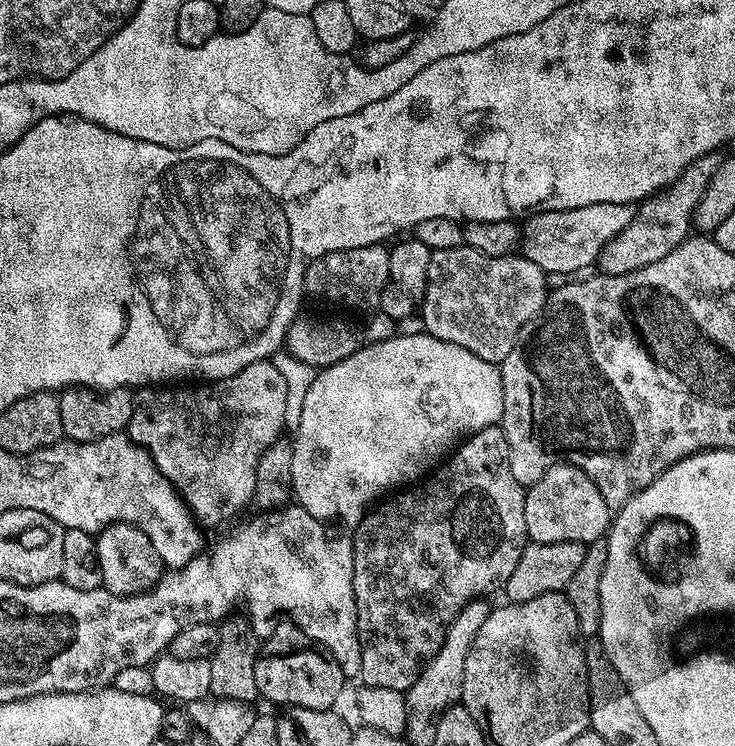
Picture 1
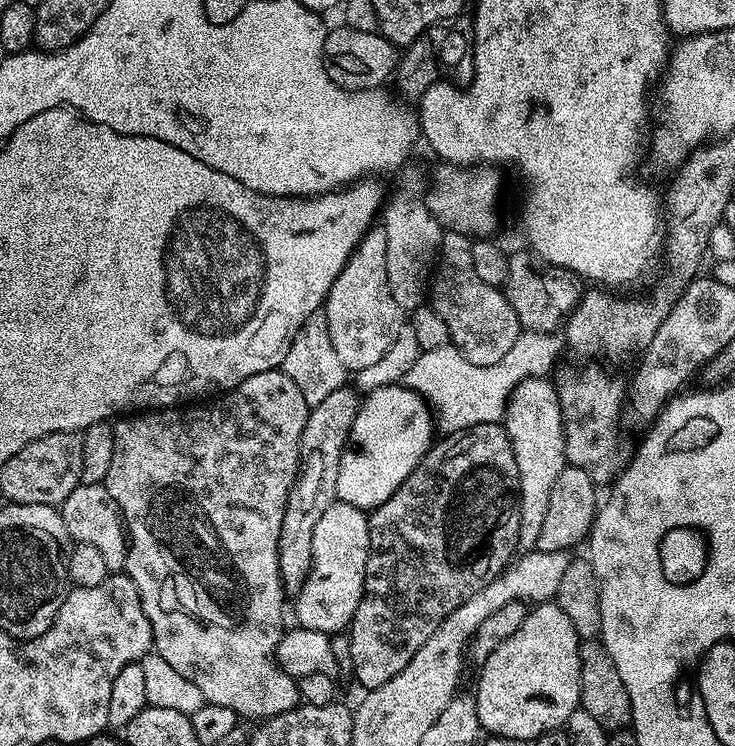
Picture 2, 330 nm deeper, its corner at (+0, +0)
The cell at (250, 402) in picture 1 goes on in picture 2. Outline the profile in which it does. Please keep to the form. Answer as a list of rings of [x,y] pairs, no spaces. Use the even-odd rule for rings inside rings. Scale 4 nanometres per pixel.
[[[270,368],[262,374],[254,374],[246,378],[236,388],[209,399],[207,402],[196,402],[191,406],[173,406],[159,410],[144,410],[139,414],[128,414],[115,421],[112,433],[114,434],[114,458],[110,461],[110,474],[106,474],[103,485],[110,490],[110,498],[120,508],[120,515],[124,517],[124,527],[130,541],[128,557],[124,563],[127,575],[133,580],[143,581],[144,571],[151,564],[160,564],[168,568],[171,564],[181,564],[192,576],[197,576],[202,583],[197,588],[187,588],[184,584],[176,584],[172,588],[172,600],[176,604],[145,603],[146,618],[150,618],[152,627],[152,643],[155,655],[166,658],[182,678],[194,682],[198,690],[202,690],[202,698],[214,706],[226,706],[234,710],[237,717],[255,722],[263,722],[272,716],[286,714],[286,710],[297,707],[301,703],[300,686],[297,677],[280,667],[274,653],[286,631],[284,625],[284,599],[286,593],[284,583],[280,577],[278,554],[280,553],[280,535],[282,522],[286,514],[286,506],[290,498],[290,490],[296,484],[296,474],[300,471],[300,440],[304,437],[306,418],[310,405],[294,386],[294,378],[290,378],[280,368]]]

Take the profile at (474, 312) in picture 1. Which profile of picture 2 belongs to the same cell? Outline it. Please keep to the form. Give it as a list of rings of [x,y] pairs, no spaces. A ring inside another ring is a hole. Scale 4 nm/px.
[[[445,231],[430,276],[430,306],[446,322],[448,339],[456,349],[478,366],[490,366],[509,352],[520,337],[521,327],[514,306],[501,289],[489,286],[474,271],[472,240],[463,232]]]

